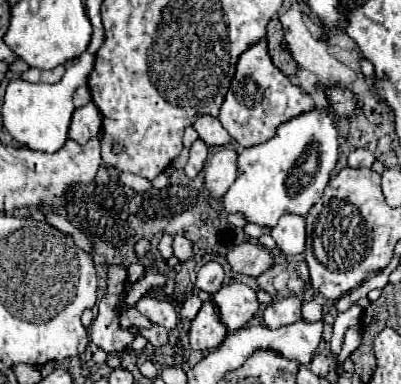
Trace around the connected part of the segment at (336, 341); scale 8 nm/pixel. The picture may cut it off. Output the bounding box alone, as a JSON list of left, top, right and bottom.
[330,305,362,359]

